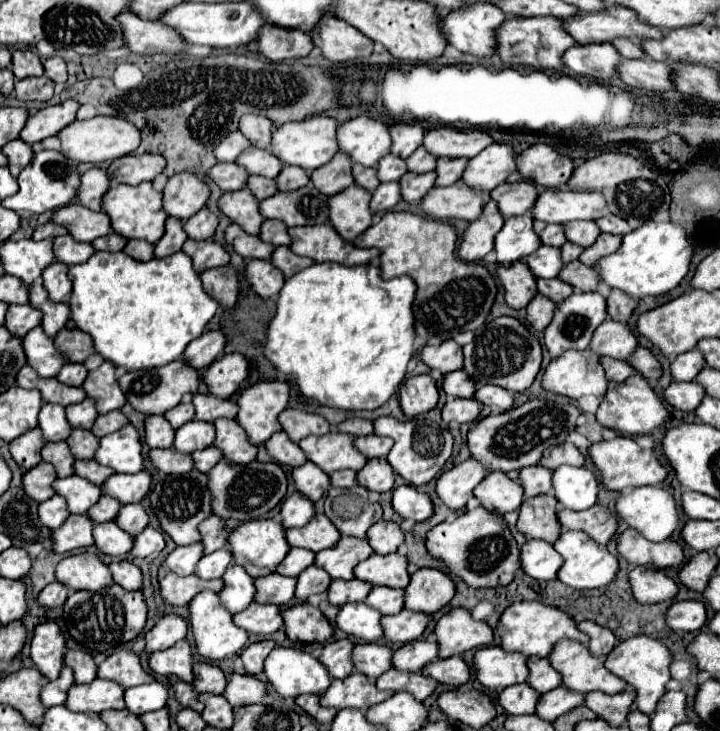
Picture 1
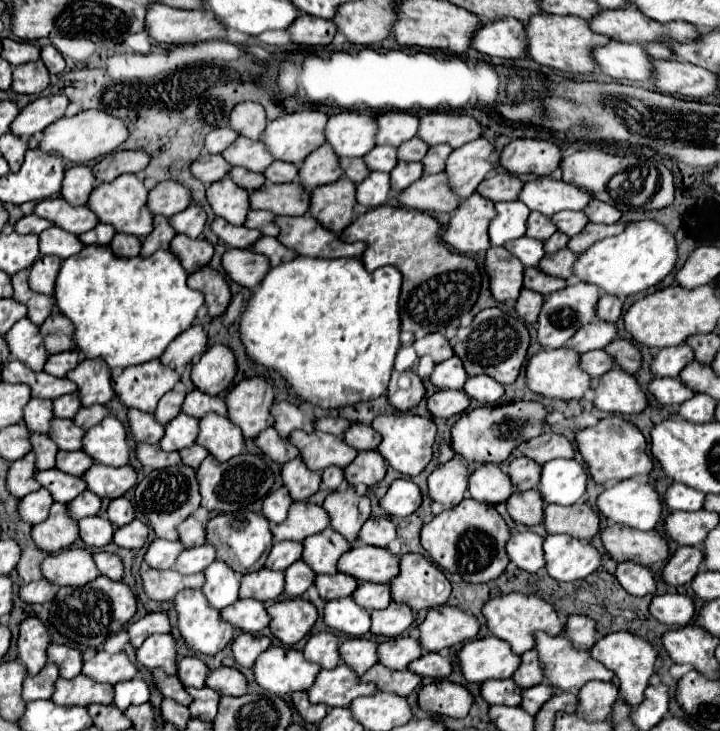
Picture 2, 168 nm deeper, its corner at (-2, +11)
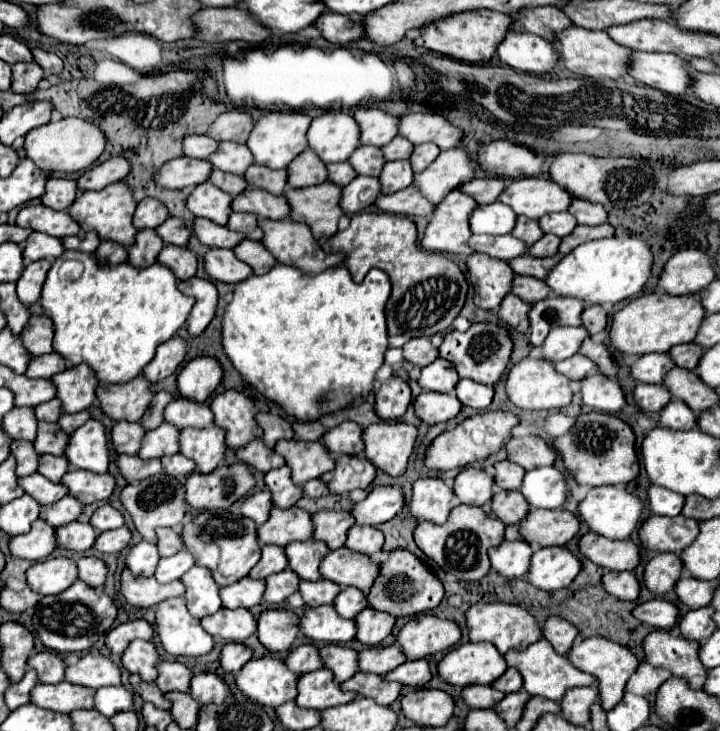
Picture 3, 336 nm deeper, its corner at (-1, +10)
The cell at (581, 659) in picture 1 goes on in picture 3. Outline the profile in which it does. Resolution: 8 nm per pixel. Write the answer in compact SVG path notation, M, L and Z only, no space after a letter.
M539 639L537 643L531 643L525 651L509 651L503 655L509 667L515 667L521 677L523 677L523 687L529 695L539 695L545 699L553 699L559 701L563 697L563 693L569 687L581 687L581 685L591 685L595 679L589 677L587 673L581 673L579 669L575 669L573 665L569 665L567 657L555 653L555 649L549 645L549 641Z

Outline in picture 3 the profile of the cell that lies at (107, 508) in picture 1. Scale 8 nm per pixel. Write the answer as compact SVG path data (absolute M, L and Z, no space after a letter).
M67 495L53 505L41 507L39 519L43 519L51 527L61 527L61 525L67 525L67 523L75 521L79 517L81 509L83 509L83 505L79 501L73 501L73 497Z

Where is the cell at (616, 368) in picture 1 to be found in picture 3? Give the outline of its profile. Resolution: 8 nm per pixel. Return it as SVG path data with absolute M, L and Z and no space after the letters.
M579 353L573 355L573 357L569 357L569 359L563 359L563 361L555 363L555 369L559 373L563 373L565 377L569 377L570 386L577 392L581 389L581 377L587 377L589 373L597 371L597 367L593 365L593 361L589 361L587 357L581 357Z

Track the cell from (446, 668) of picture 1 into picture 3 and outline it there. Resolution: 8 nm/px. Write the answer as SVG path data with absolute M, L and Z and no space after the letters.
M417 659L417 661L405 661L401 663L397 669L389 671L385 675L385 681L395 681L401 685L409 685L409 687L425 687L431 679L431 671L429 671L429 663L425 659Z

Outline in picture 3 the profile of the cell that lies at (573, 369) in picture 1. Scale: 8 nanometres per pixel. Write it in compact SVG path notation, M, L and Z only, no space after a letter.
M529 357L511 367L511 371L507 373L507 379L505 379L505 391L507 391L507 399L515 407L527 409L527 411L561 409L561 407L569 405L571 397L573 397L573 391L569 389L569 379L559 375L555 371L553 363L549 363L545 359L529 359Z

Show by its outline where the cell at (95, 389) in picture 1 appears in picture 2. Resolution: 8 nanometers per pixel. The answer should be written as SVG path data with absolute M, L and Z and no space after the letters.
M86 358L78 364L78 368L74 368L74 372L68 372L66 378L78 384L78 394L82 396L84 406L108 404L116 396L110 384L110 368L102 358Z

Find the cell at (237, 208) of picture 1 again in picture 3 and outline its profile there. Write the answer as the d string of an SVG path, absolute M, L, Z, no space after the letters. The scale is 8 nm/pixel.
M205 181L197 185L187 197L187 209L197 217L205 217L217 225L225 225L231 213L231 201L233 197L229 193L221 193L221 189Z

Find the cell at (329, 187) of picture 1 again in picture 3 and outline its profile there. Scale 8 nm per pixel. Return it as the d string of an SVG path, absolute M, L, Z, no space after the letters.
M305 149L301 155L297 155L287 167L289 187L309 187L325 181L327 181L327 167L325 163L319 161L319 157L311 149Z

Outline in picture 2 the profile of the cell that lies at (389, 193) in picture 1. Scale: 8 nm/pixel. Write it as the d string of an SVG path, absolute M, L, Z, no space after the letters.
M372 172L362 184L356 186L358 204L368 208L386 204L388 194L390 194L390 174L386 172Z

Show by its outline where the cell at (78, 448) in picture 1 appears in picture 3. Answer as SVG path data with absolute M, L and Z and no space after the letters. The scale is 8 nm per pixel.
M39 423L33 447L39 455L45 455L45 453L63 455L67 439L69 439L67 433L61 433L57 423Z

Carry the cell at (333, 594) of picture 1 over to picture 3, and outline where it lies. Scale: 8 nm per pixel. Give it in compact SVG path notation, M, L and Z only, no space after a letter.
M301 581L299 583L299 593L305 601L305 607L319 607L319 605L329 605L333 603L333 597L341 591L339 585L333 585L333 581Z

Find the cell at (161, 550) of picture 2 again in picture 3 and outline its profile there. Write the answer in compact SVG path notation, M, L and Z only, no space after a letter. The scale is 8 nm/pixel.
M147 541L133 545L125 557L125 565L135 577L151 577L153 569L157 567L157 561L159 561L157 547Z

